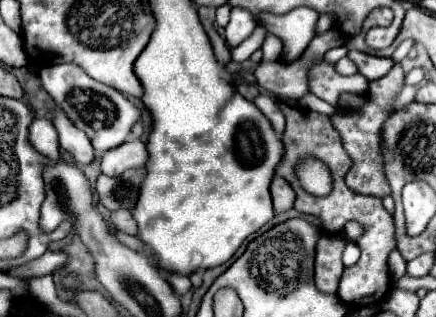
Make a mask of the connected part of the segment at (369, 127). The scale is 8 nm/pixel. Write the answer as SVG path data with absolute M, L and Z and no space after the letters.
M399 62L393 64L393 68L389 70L389 74L385 74L379 80L373 80L369 84L369 102L355 110L355 114L341 114L341 116L333 116L333 126L337 128L337 132L341 134L343 146L349 152L349 156L353 158L353 168L345 174L345 184L361 194L371 194L371 196L387 196L391 192L389 182L385 180L385 172L383 172L383 156L381 156L381 128L387 120L387 116L393 112L391 104L395 100L395 96L399 94L399 90L403 88L403 78L405 72L401 68Z

